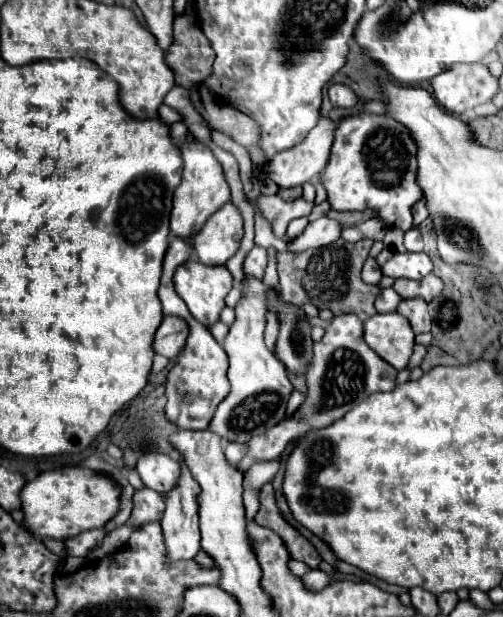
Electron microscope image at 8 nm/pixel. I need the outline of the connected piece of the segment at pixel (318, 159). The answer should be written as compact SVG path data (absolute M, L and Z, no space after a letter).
M321 116L319 124L307 134L307 138L301 144L293 146L289 150L281 150L281 152L277 152L277 156L271 158L269 168L267 168L269 178L279 188L295 188L295 186L303 186L305 182L311 182L311 178L319 176L323 172L323 168L327 166L327 162L329 162L329 152L331 152L331 144L333 144L333 132L335 132L335 124L329 118Z

